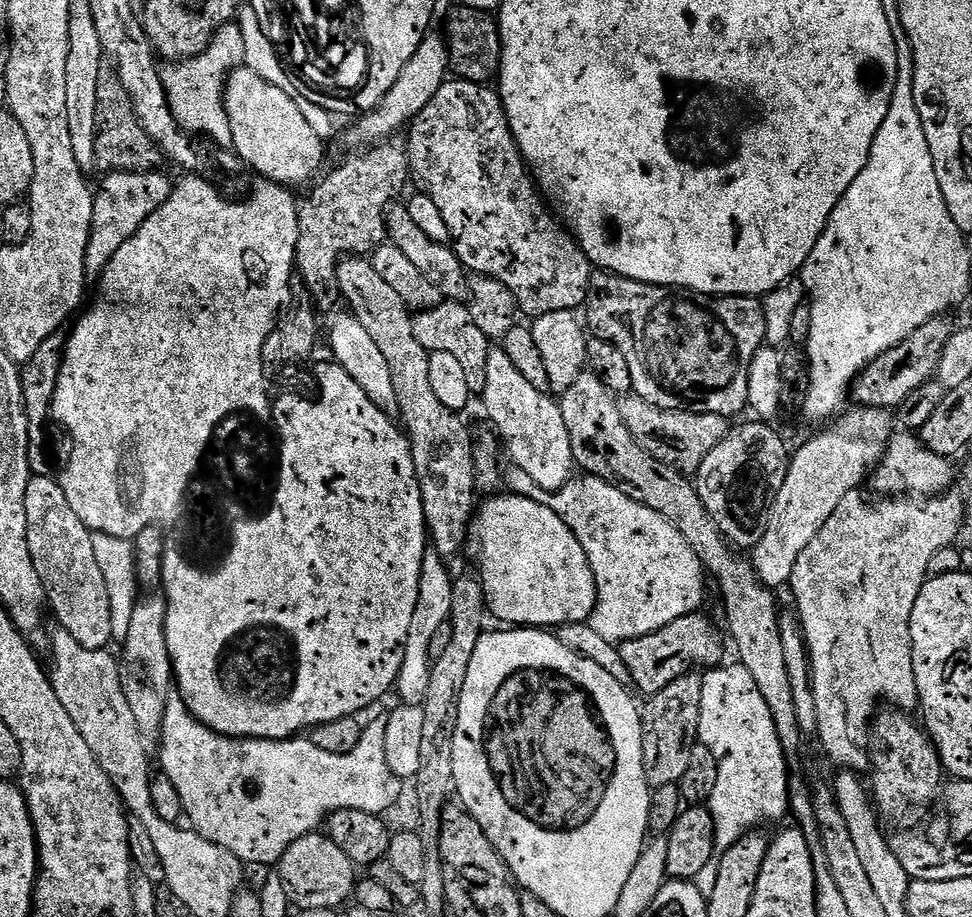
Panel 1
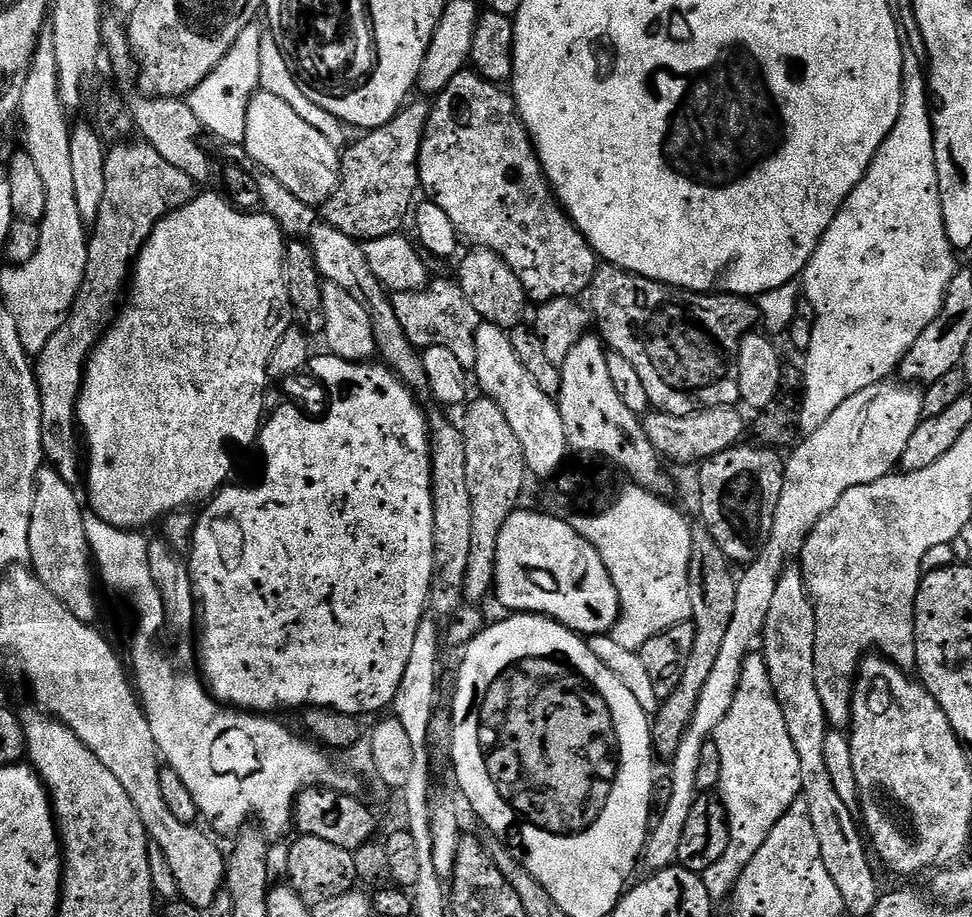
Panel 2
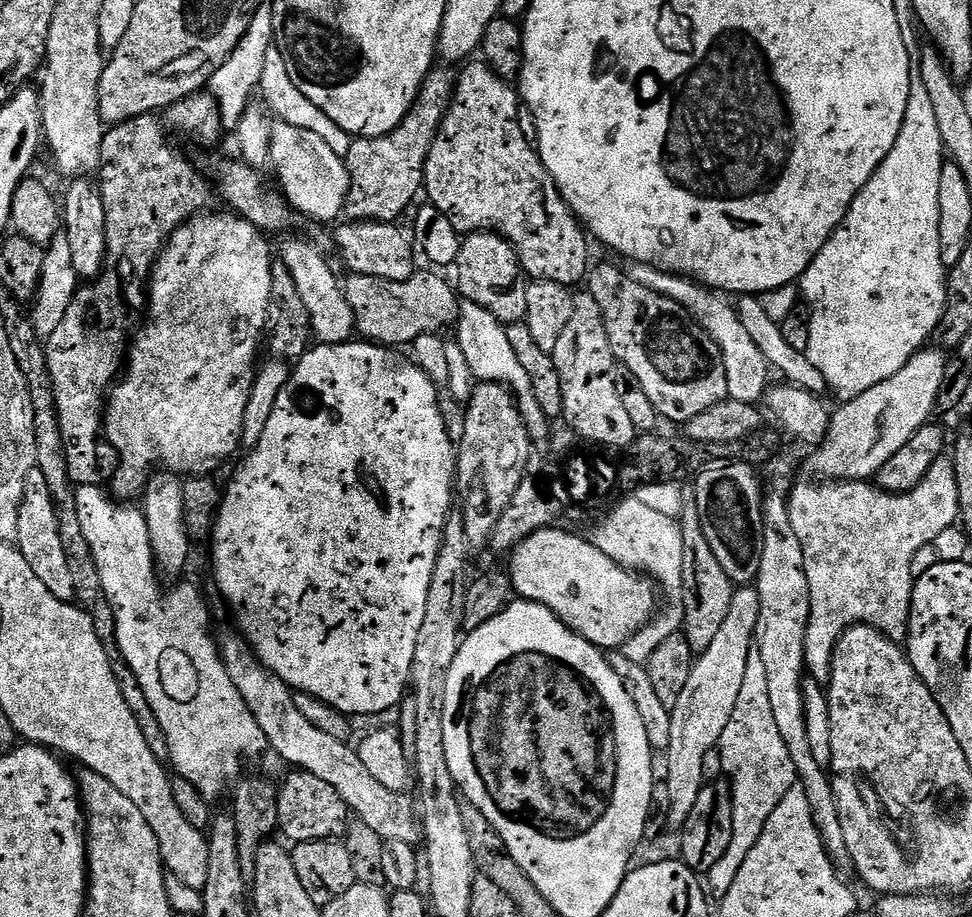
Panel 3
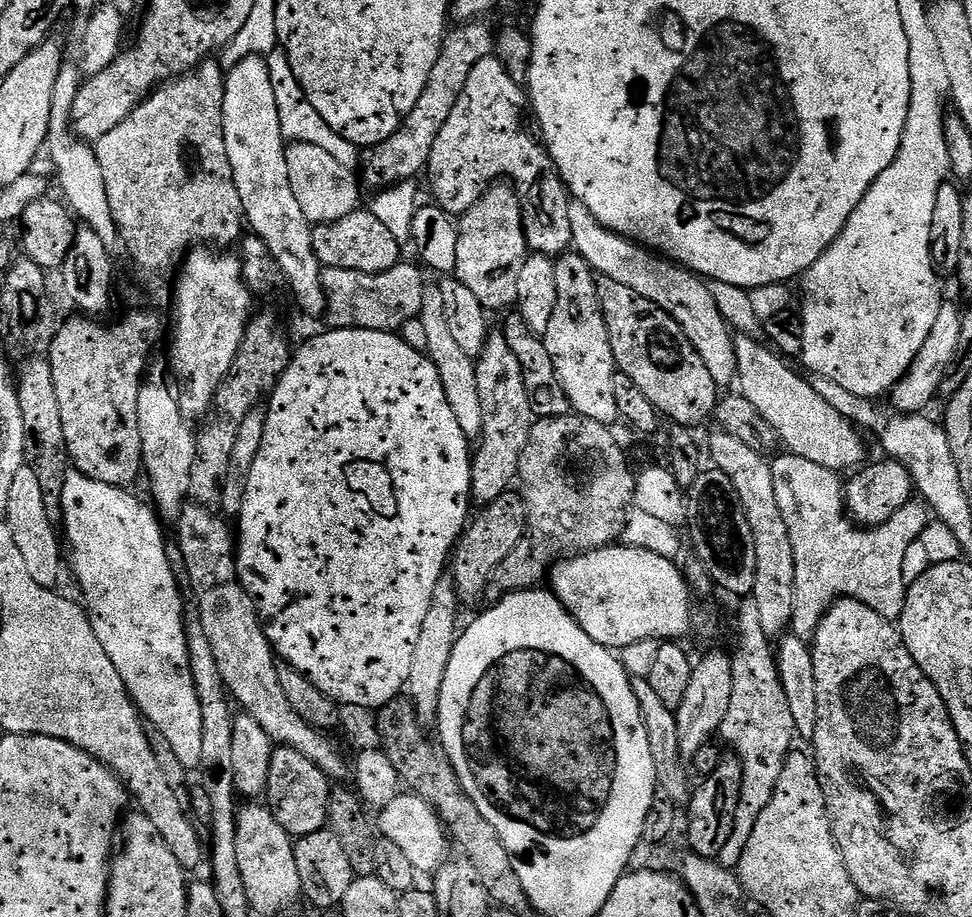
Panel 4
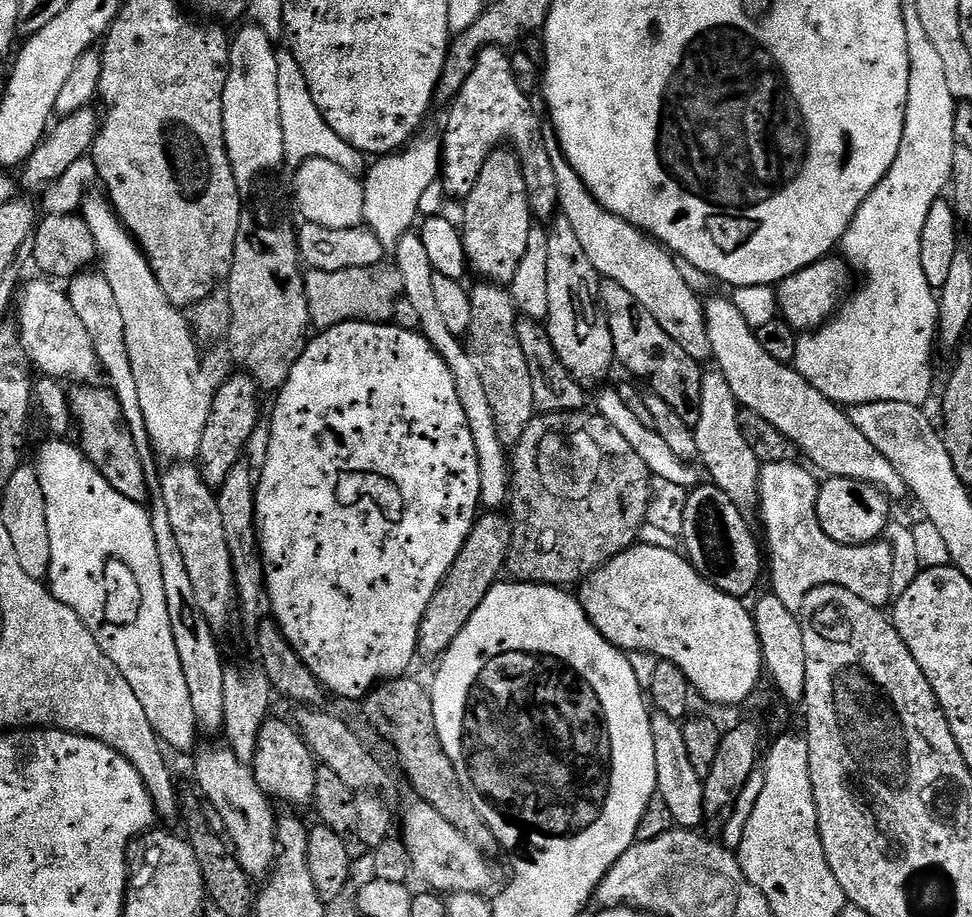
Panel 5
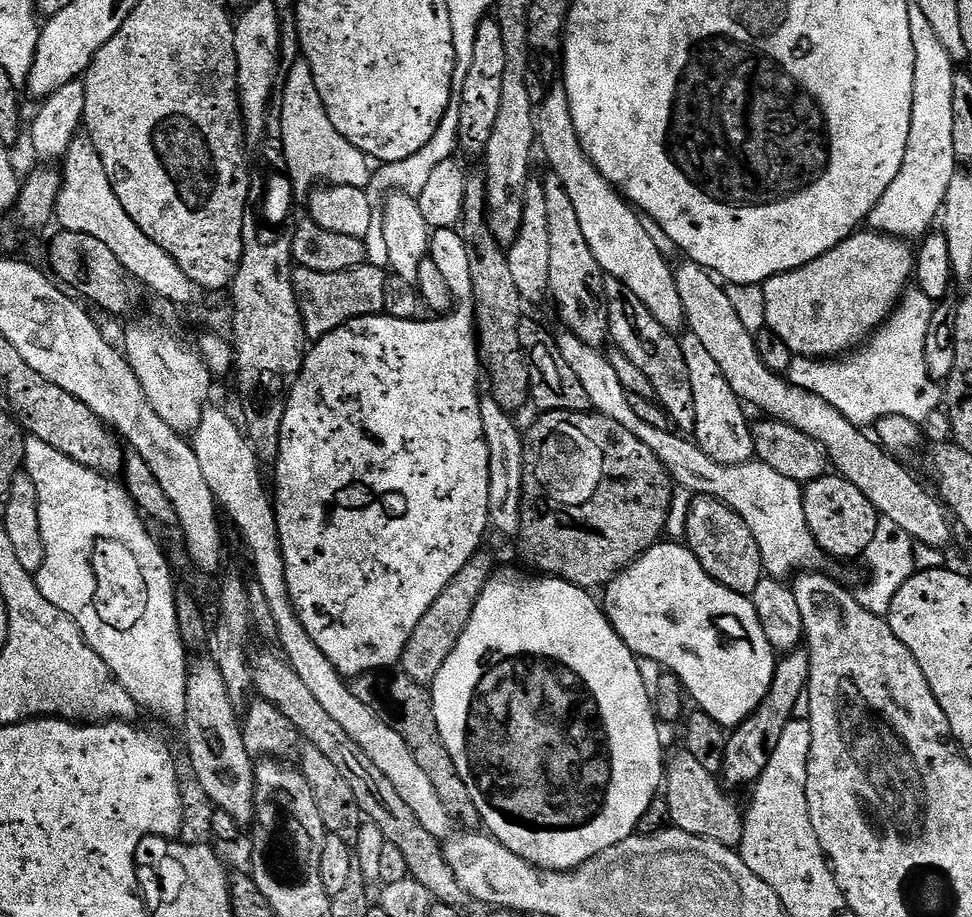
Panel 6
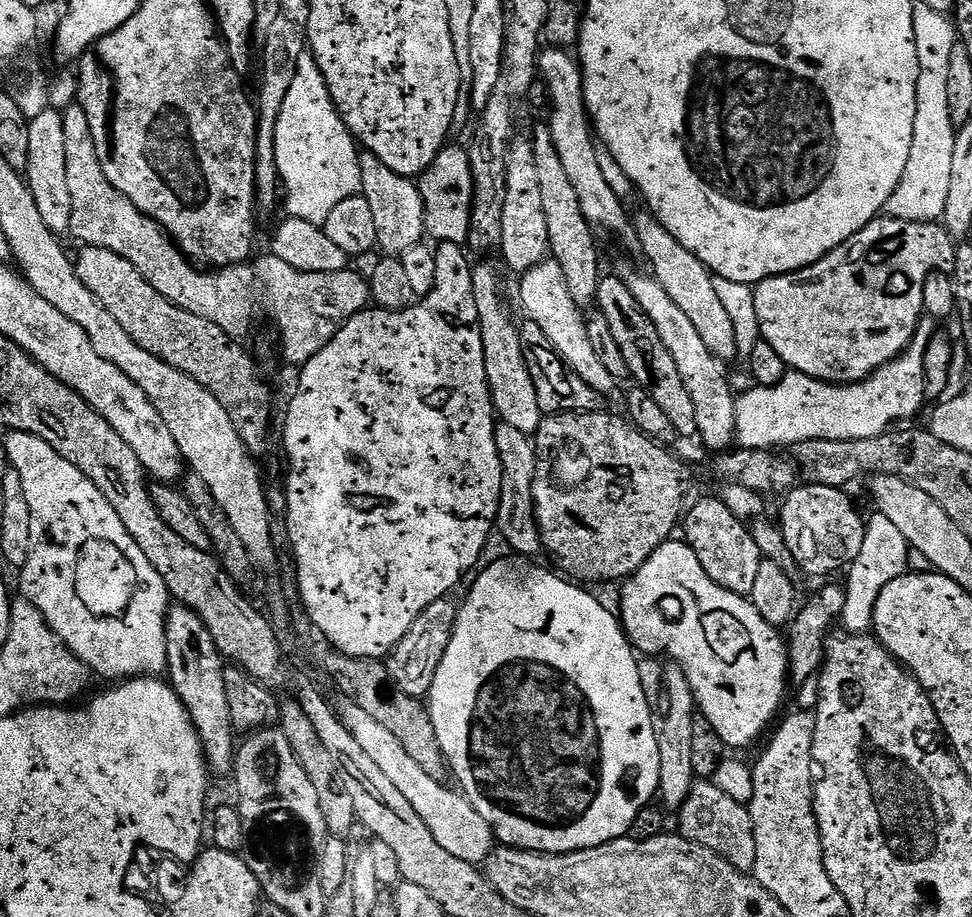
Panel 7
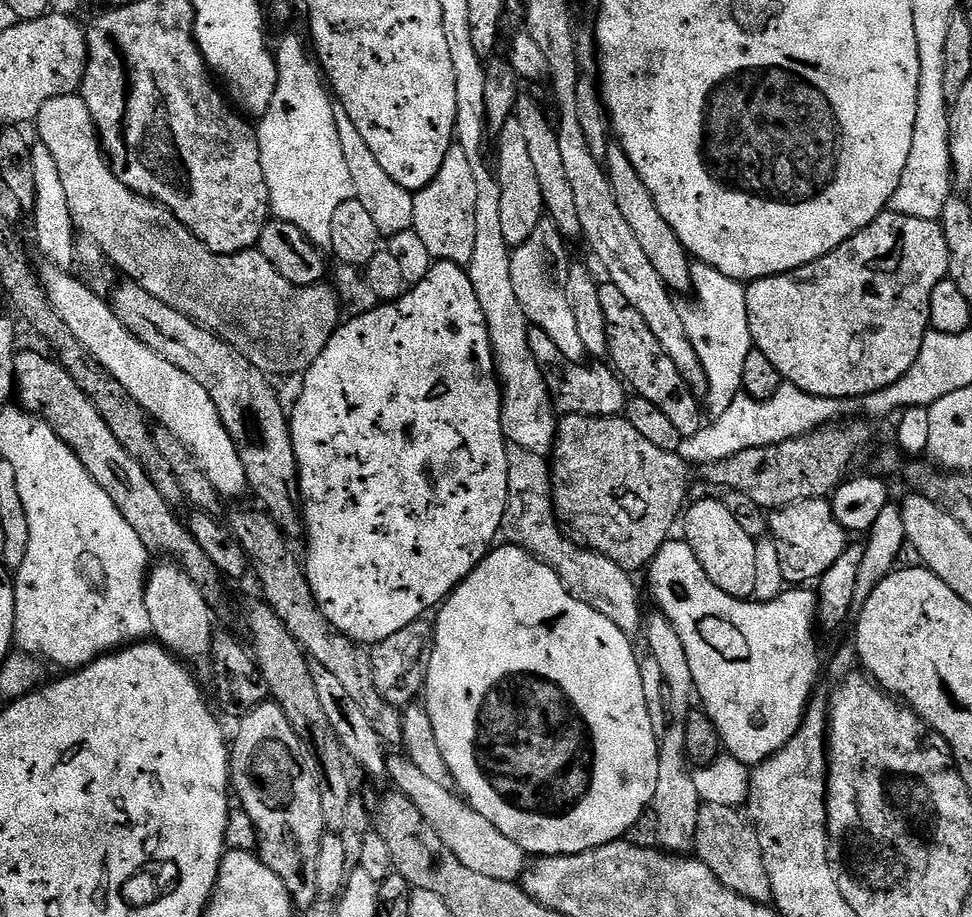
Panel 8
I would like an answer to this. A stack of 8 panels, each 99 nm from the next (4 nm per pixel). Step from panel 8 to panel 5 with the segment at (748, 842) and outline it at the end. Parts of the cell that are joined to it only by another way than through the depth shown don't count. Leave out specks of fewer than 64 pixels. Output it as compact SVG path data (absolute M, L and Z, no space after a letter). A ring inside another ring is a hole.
M653 711L652 733L657 793L666 801L666 807L672 815L672 823L677 829L699 829L704 823L704 781L690 763L690 754L686 754L686 738L681 721Z

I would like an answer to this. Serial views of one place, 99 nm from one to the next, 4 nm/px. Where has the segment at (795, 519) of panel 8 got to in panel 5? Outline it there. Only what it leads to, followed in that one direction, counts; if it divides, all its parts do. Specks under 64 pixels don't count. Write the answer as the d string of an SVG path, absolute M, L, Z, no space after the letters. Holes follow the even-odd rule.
M829 476L820 484L816 503L818 522L822 530L839 544L874 544L885 535L892 515L893 501L883 492L866 482L841 476Z

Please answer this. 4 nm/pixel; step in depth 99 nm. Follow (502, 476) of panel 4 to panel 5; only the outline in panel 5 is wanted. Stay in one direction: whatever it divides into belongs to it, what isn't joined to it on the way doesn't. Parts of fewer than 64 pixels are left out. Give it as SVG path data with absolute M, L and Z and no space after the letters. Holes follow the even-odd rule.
M476 282L476 285L471 285L470 295L472 298L472 317L470 318L470 326L466 333L466 347L473 365L478 370L478 375L482 377L482 386L486 389L486 395L490 402L490 410L494 410L494 426L498 426L498 436L502 438L502 442L505 446L514 446L522 438L522 434L526 434L526 426L530 426L530 422L533 420L534 413L536 412L536 403L534 402L534 382L530 382L530 366L526 362L526 354L522 354L522 342L518 342L518 326L516 325L518 313L516 304L512 301L511 291L509 291L507 287L499 284Z

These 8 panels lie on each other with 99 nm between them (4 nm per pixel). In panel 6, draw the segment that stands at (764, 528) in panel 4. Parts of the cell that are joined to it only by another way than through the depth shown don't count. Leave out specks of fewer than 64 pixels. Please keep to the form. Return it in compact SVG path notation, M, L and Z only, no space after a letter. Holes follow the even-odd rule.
M684 334L679 341L684 373L688 375L690 394L694 394L694 443L719 464L744 464L753 459L752 424L744 413L745 405L734 394L730 382L726 382L726 374L722 374L718 362L714 362L698 337Z

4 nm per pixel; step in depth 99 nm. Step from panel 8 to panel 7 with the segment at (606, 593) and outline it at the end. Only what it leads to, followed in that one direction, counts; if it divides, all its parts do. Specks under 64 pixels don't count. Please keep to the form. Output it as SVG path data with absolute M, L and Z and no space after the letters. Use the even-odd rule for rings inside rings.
M500 422L496 426L496 445L501 462L501 494L495 527L504 540L517 552L517 557L532 558L542 552L540 531L534 514L534 470L536 469L536 446L533 437L514 426Z

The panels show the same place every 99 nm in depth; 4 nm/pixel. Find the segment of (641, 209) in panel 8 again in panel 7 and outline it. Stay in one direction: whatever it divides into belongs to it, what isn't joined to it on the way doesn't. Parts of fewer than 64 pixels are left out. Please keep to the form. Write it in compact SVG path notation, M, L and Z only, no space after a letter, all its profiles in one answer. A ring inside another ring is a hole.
M641 210L634 216L634 236L635 232L640 239L640 248L648 259L647 267L651 275L655 276L662 290L670 294L670 298L682 309L686 318L690 318L702 337L702 342L710 346L719 360L730 362L736 356L733 326L730 314L726 314L726 306L722 306L722 301L714 290L714 277L708 267L697 256L690 254L690 250L686 250L686 246L682 246L678 238L674 238L674 234L670 234L666 226L662 226L662 222L658 222L658 218L654 218L647 210Z

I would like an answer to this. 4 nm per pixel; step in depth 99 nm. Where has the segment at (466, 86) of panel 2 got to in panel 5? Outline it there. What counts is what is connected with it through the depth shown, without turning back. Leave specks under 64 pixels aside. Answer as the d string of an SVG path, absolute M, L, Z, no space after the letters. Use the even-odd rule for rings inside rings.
M499 46L485 48L474 62L470 78L466 78L462 90L451 101L448 129L442 132L442 183L449 197L468 196L470 190L474 190L474 182L478 182L478 174L482 174L486 158L505 141L512 140L508 142L520 157L520 165L524 168L533 217L537 221L548 222L557 215L560 207L558 178L554 178L554 166L544 145L546 132L540 129L540 120L532 109L532 103L514 78L511 55Z

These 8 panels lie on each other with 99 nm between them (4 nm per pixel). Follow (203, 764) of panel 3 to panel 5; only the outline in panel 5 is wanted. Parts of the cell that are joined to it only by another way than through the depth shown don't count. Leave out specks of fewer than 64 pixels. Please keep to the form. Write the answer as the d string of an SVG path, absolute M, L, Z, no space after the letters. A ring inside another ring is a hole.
M64 438L48 439L52 440L41 446L34 461L42 482L42 494L46 494L46 526L50 530L47 587L58 602L70 606L74 614L82 618L86 630L94 634L94 642L102 646L106 658L110 658L110 662L118 666L122 678L130 682L130 690L134 690L138 702L142 702L142 710L146 710L146 718L150 718L150 726L161 741L176 752L191 753L197 747L198 735L194 702L190 702L190 689L182 675L178 646L174 646L174 630L170 630L170 610L166 606L166 590L162 590L162 566L158 566L158 550L154 546L148 509L118 494L75 443L67 444Z

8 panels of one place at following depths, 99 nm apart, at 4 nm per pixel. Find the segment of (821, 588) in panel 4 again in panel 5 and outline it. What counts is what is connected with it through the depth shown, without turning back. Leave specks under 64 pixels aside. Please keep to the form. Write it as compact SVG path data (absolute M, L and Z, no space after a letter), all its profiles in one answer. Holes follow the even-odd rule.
M791 459L783 460L777 464L766 464L760 470L760 502L758 516L764 519L764 536L768 539L766 544L766 564L772 567L771 595L782 598L786 610L800 613L802 602L806 602L806 594L818 586L833 584L850 590L850 594L858 594L866 602L877 606L893 599L891 576L894 574L894 558L892 548L887 542L874 544L839 544L834 542L823 530L818 522L816 503L820 493L820 484L811 476L803 463L792 464Z

